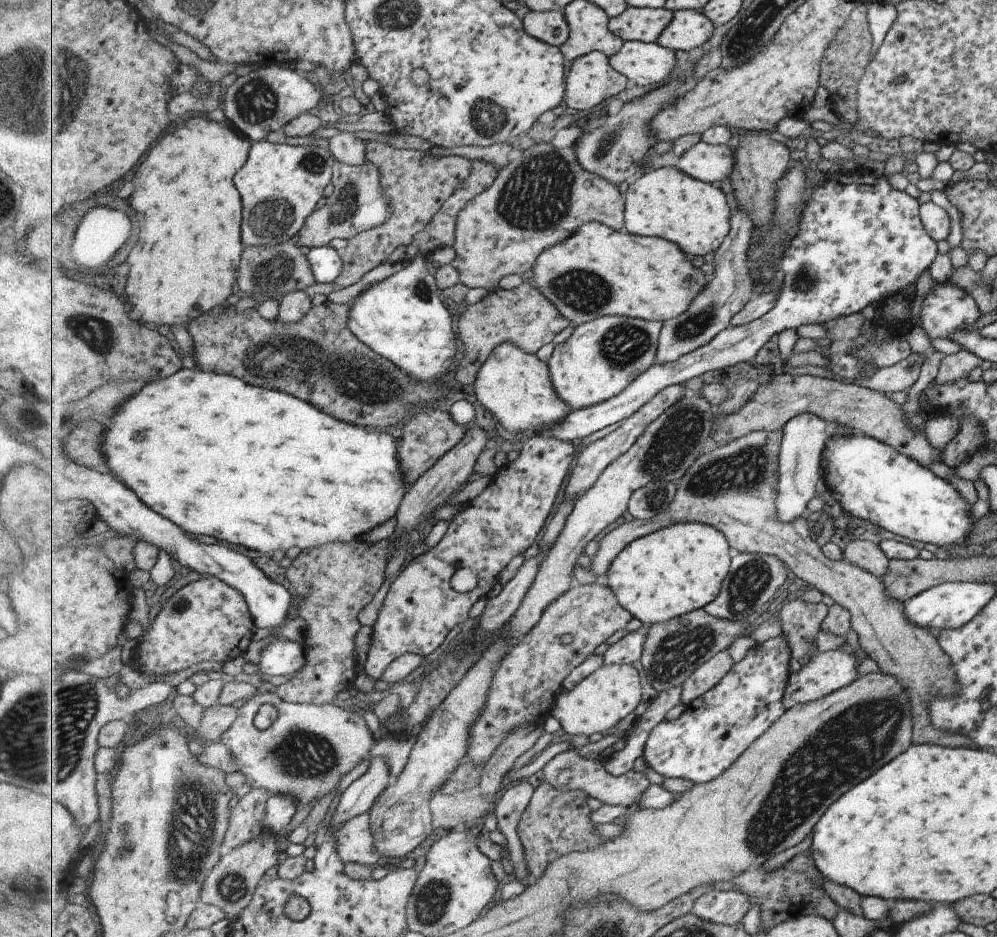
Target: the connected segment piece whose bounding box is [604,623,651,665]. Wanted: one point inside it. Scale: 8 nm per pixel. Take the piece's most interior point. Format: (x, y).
(629, 649)

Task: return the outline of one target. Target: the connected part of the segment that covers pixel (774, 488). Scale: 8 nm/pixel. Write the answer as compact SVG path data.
M783 430L773 432L757 431L725 446L711 445L680 480L673 504L663 514L659 514L659 516L651 518L651 520L634 518L631 522L625 521L607 533L600 540L600 547L595 556L590 558L590 570L595 575L605 579L613 561L620 556L627 546L631 545L638 538L643 538L668 526L673 526L677 523L694 522L717 527L717 530L724 531L734 553L778 556L788 566L791 575L796 575L811 584L811 586L814 586L819 592L826 594L829 603L837 603L848 610L850 614L850 628L855 632L858 643L867 654L867 658L871 658L877 664L879 672L893 674L899 680L899 684L905 688L905 692L907 692L907 698L909 698L909 704L911 704L913 726L911 745L929 743L944 747L975 748L969 742L969 738L965 738L965 736L961 736L957 732L949 732L949 730L937 729L935 726L931 726L931 720L929 720L929 714L927 714L927 704L933 699L947 698L947 694L955 688L953 670L949 668L949 658L939 648L937 638L929 633L928 630L923 630L919 626L913 626L913 624L909 624L907 618L903 618L902 602L897 602L897 600L893 600L893 598L889 598L885 594L885 586L881 582L881 577L877 578L870 572L865 572L865 570L861 570L857 566L851 566L845 560L831 562L821 552L815 541L812 541L809 537L809 526L805 522L805 517L797 518L793 522L783 522L779 518L779 512L777 512L777 496L779 494L777 492L779 492L779 467L783 434Z

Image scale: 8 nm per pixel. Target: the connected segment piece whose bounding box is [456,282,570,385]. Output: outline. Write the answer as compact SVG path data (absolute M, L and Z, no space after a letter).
M533 282L521 283L508 290L491 289L485 300L472 304L458 320L457 338L463 342L464 351L456 368L456 380L475 385L481 366L500 342L513 342L525 352L537 355L543 346L555 340L557 334L569 328L569 321Z

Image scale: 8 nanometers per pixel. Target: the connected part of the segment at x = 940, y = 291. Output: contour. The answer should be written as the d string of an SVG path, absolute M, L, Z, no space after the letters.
M934 283L930 291L921 300L917 314L919 328L929 340L949 338L953 330L965 329L981 317L975 300L956 283Z

